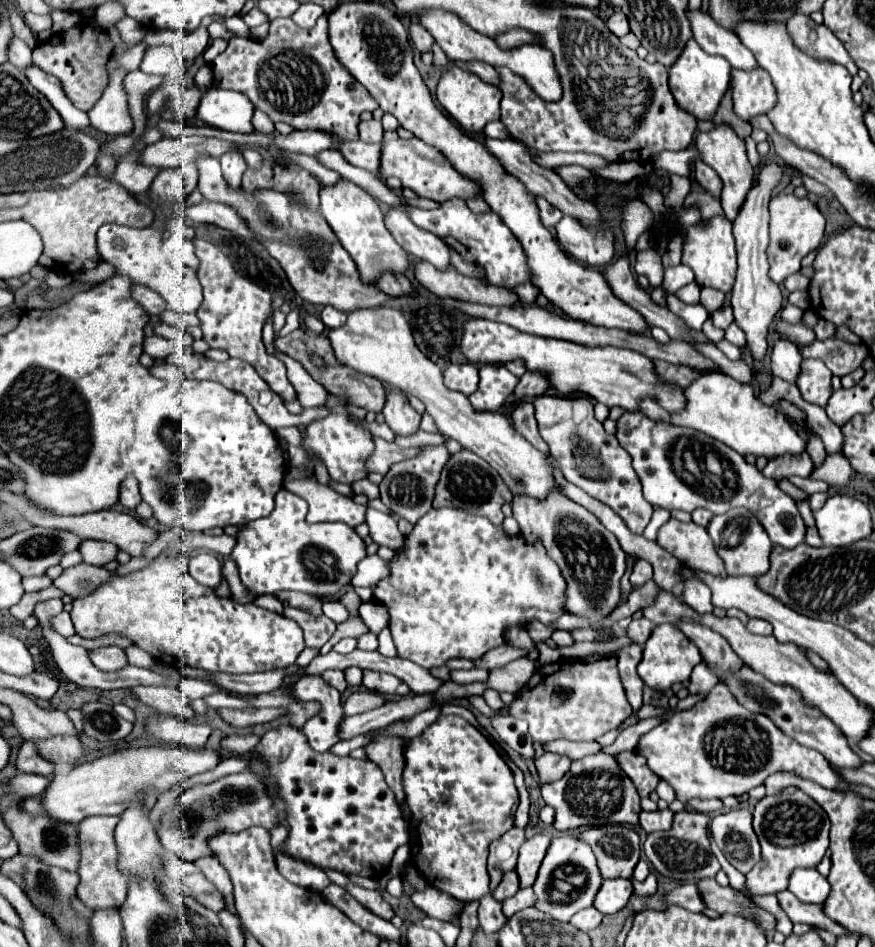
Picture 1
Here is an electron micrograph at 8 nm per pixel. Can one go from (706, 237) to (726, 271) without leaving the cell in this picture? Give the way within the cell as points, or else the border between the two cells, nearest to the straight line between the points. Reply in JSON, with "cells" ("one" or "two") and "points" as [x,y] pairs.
{"cells":"one","points":[[707,255]]}

